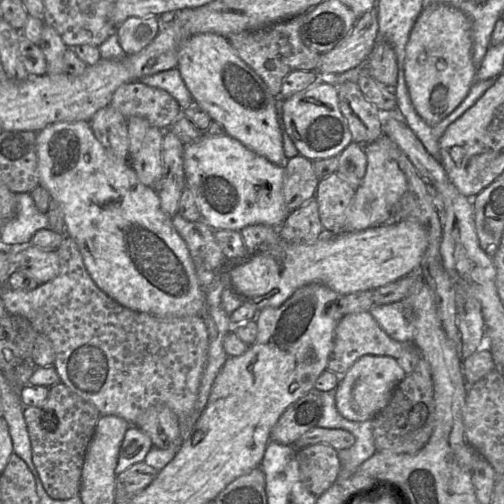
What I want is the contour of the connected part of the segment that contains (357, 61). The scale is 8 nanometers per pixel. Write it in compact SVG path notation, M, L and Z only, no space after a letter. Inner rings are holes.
M375 8L361 15L348 37L332 50L320 54L316 72L320 79L332 78L366 62L377 42Z

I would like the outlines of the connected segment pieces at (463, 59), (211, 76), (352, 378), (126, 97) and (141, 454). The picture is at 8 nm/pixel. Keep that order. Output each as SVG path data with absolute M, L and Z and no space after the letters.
M446 4L423 8L405 48L404 77L414 109L429 126L448 116L476 81L471 47L471 23L461 10Z
M201 33L187 38L178 49L177 68L193 101L197 102L213 121L221 124L228 136L271 163L285 168L288 159L283 150L283 128L276 109L277 98L271 94L260 76L237 55L227 37L216 33Z
M379 355L360 357L344 375L340 376L335 394L338 412L351 421L372 420L386 407L395 387L404 379L405 375L395 358Z
M139 80L121 85L113 93L110 105L126 119L141 117L163 130L169 129L183 110L167 91L148 86Z
M131 425L121 443L116 474L122 473L133 464L143 462L152 447L151 439L139 427Z

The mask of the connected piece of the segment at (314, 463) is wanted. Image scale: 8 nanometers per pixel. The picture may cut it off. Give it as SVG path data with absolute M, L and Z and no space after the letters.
M318 443L297 451L301 479L307 489L320 496L337 480L341 469L336 449Z

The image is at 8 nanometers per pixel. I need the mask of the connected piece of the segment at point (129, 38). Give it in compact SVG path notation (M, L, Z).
M157 16L130 17L116 28L118 42L126 55L148 46L157 36L161 22Z

